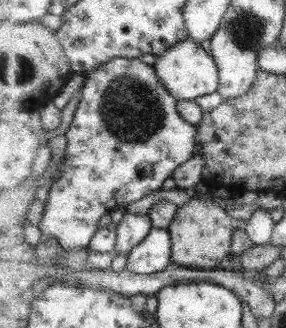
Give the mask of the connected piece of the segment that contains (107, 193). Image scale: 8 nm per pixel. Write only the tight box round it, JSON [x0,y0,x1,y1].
[38,58,199,251]

